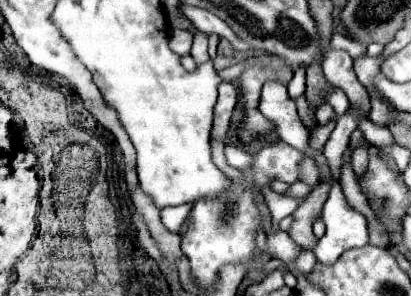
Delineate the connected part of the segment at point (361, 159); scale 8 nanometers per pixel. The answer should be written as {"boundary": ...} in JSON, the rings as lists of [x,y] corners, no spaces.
{"boundary":[[[356,148],[354,150],[354,154],[352,154],[352,168],[354,168],[354,174],[356,174],[358,180],[366,174],[366,168],[368,168],[368,148]]]}

